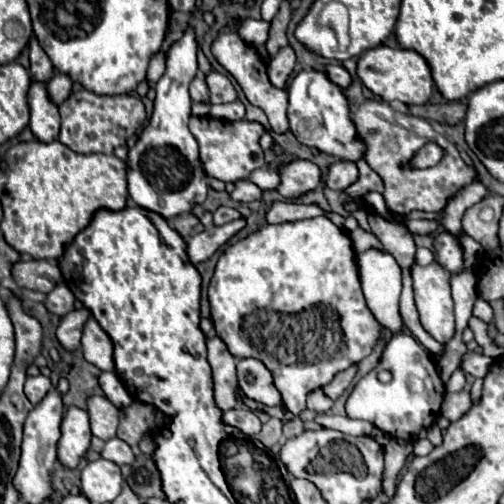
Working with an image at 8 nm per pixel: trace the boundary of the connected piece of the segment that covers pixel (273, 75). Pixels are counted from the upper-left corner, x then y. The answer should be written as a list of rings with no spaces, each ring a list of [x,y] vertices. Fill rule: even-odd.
[[[282,47],[274,57],[272,61],[268,63],[268,77],[270,77],[270,83],[274,87],[286,87],[288,85],[288,79],[290,79],[290,73],[294,71],[294,65],[296,65],[296,55],[290,47]]]

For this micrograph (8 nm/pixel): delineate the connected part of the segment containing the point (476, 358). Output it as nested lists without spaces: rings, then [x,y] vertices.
[[[466,353],[466,355],[462,357],[460,369],[462,369],[464,373],[470,373],[472,377],[478,379],[478,377],[484,377],[484,375],[488,373],[492,361],[494,361],[494,359],[486,357],[486,355],[482,355],[482,353]]]

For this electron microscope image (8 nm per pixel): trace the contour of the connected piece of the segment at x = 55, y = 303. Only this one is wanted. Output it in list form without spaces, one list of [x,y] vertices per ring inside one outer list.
[[[62,283],[62,285],[56,285],[48,297],[46,297],[46,309],[58,317],[64,317],[66,313],[70,313],[74,309],[74,295],[72,291]]]

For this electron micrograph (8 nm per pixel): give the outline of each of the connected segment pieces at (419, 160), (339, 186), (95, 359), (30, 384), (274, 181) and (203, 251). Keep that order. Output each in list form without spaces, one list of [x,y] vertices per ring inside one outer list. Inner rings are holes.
[[[426,143],[410,161],[412,169],[426,169],[426,167],[434,167],[440,159],[442,159],[444,151],[436,145],[436,143]]]
[[[336,161],[328,167],[326,185],[334,191],[344,191],[354,181],[358,181],[358,167],[352,161]]]
[[[88,317],[84,331],[82,331],[82,349],[88,363],[96,365],[102,371],[116,371],[114,369],[114,345],[108,333],[98,325],[94,317]]]
[[[36,375],[36,377],[28,377],[28,379],[26,379],[26,383],[24,383],[24,393],[26,393],[28,401],[30,401],[32,405],[36,405],[36,403],[40,403],[40,401],[44,399],[44,395],[50,391],[50,387],[52,387],[52,383],[50,383],[48,377]]]
[[[254,169],[254,173],[250,173],[248,177],[252,183],[256,183],[260,189],[276,189],[278,187],[278,173],[270,173],[268,169]]]
[[[236,219],[236,221],[230,221],[226,225],[220,225],[220,227],[210,227],[210,229],[204,229],[202,233],[196,233],[190,237],[188,241],[188,257],[194,265],[210,259],[230,237],[234,237],[242,227],[246,225],[244,219]]]

